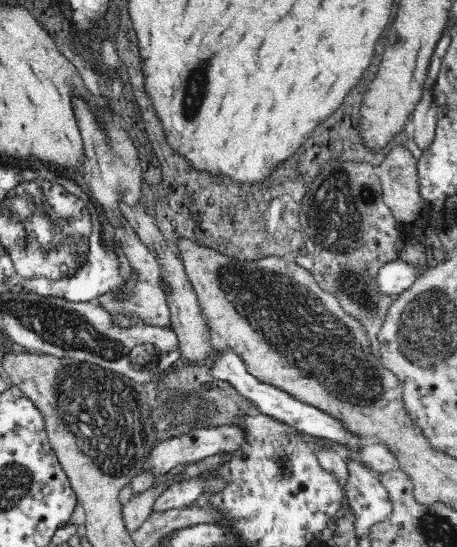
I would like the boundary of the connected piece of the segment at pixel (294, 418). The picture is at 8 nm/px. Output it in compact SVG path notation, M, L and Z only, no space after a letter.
M230 348L221 350L219 354L217 354L214 362L211 362L208 367L215 378L231 382L238 390L239 394L242 394L245 398L255 402L264 415L269 415L281 423L287 423L290 428L297 430L299 433L309 435L311 438L327 438L328 440L333 440L339 444L344 444L353 450L361 447L360 438L353 437L351 433L347 433L345 427L343 427L337 419L331 417L331 415L323 413L319 408L315 408L310 404L305 404L289 395L289 393L275 388L273 385L265 384L258 378L255 378L246 369L243 359L237 356Z

